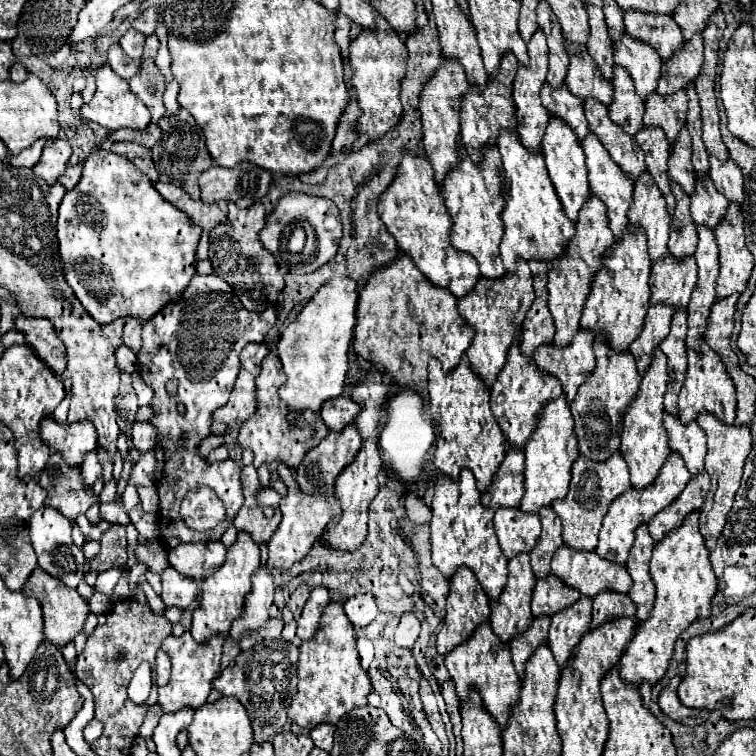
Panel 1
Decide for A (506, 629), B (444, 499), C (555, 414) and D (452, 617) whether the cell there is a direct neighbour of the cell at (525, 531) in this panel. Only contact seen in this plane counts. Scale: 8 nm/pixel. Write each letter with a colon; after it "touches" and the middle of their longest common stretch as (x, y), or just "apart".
A: touches (519, 554)
B: touches (497, 538)
C: touches (527, 512)
D: apart

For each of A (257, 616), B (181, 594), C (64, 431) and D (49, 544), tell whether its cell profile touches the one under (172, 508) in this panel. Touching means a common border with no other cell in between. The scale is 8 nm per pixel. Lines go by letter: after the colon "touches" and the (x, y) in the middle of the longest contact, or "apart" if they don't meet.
A: apart
B: apart
C: apart
D: apart

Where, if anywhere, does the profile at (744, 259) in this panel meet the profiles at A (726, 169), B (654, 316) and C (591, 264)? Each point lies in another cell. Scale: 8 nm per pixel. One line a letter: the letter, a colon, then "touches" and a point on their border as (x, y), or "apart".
A: touches (735, 202)
B: apart
C: apart

